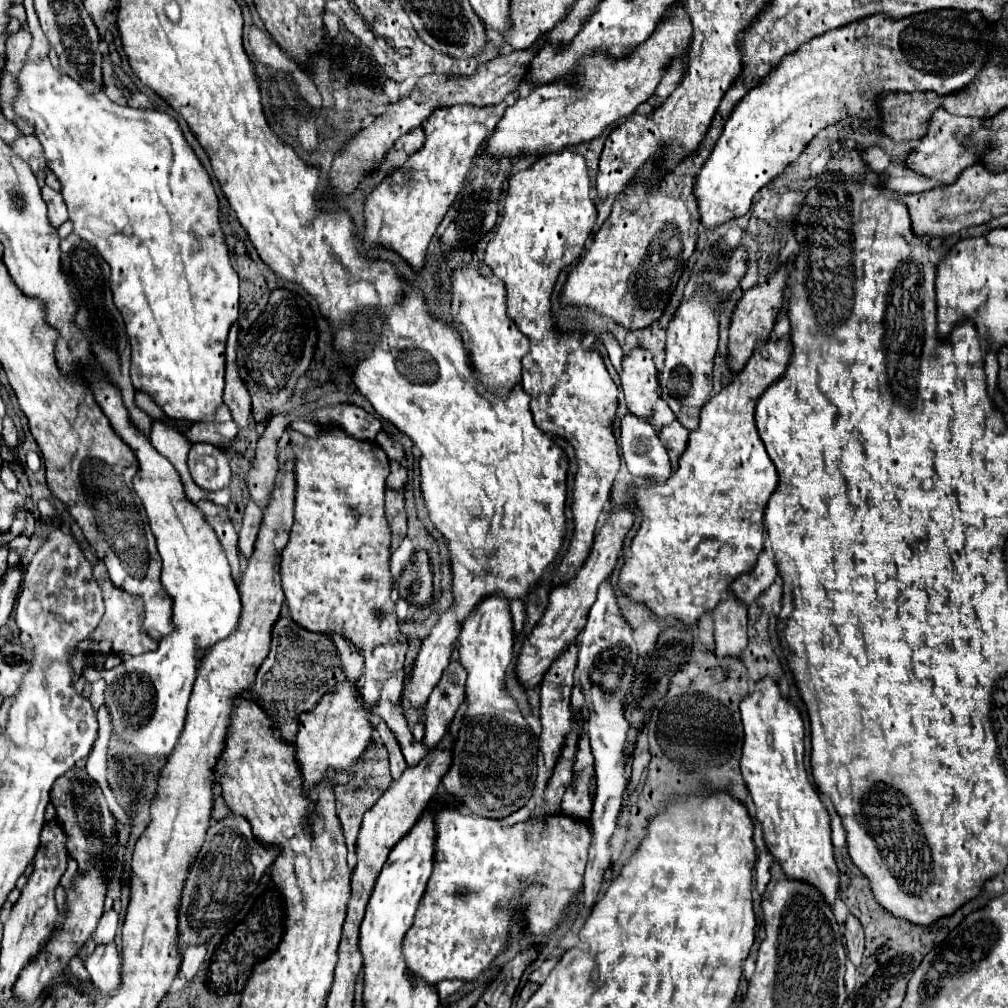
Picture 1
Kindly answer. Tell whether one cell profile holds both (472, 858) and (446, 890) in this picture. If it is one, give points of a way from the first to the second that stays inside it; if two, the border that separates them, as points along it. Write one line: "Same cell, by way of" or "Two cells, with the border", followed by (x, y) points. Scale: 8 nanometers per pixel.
Same cell, by way of (457, 875)

